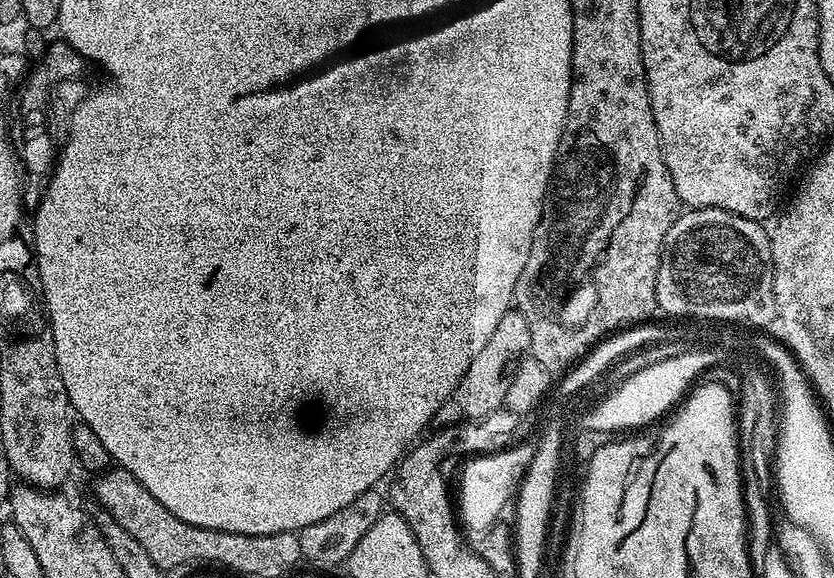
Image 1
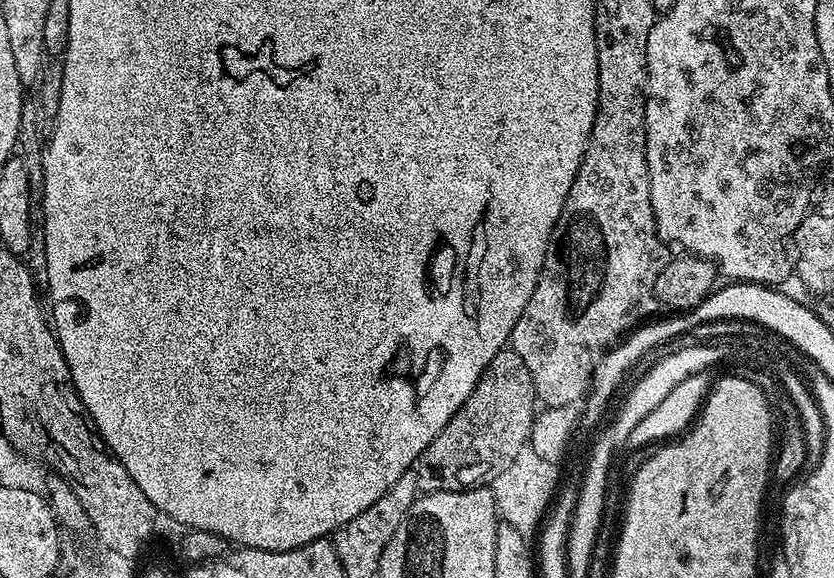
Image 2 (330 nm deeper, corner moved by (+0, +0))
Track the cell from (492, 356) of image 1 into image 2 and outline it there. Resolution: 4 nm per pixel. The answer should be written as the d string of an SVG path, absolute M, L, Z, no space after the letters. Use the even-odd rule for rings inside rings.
M505 346L501 352L494 354L490 366L486 366L482 378L478 378L470 398L462 402L454 418L450 418L450 422L446 422L446 426L442 426L442 430L433 435L430 446L422 450L422 454L416 459L414 467L421 493L462 492L472 480L480 480L481 477L499 472L509 461L515 459L516 450L521 440L524 440L525 432L528 432L529 417L535 416L537 412L538 401L530 370L526 370L526 362L518 358L512 347Z

